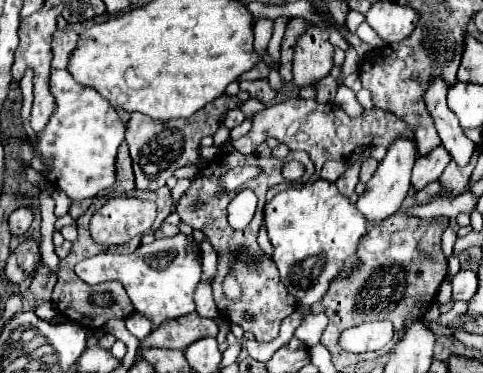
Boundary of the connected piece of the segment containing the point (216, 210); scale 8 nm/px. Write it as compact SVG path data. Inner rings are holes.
M290 151L284 159L276 159L276 157L266 157L262 159L260 157L260 167L262 167L262 173L246 183L244 187L252 189L258 197L258 209L256 209L256 215L254 219L250 221L250 225L242 231L236 231L228 225L228 219L226 219L226 207L228 203L236 197L238 191L224 191L220 187L220 177L230 169L226 161L222 159L216 159L216 161L210 161L194 179L192 179L192 185L190 189L182 195L182 199L178 201L178 215L182 221L186 221L192 229L200 229L212 243L212 247L216 249L218 253L218 271L216 271L216 277L212 281L212 289L214 289L214 301L216 301L216 307L218 311L230 321L230 323L236 323L236 325L242 325L244 331L252 331L256 341L272 341L276 339L278 335L278 327L280 327L280 321L284 317L288 317L290 313L296 311L296 299L286 291L286 287L282 287L282 281L280 281L280 275L278 275L278 269L274 267L274 261L270 255L266 255L262 251L262 247L258 245L258 229L262 225L262 207L264 207L264 197L266 197L266 191L272 187L272 185L278 185L278 183L284 183L280 171L282 171L282 165L288 163L288 161L300 161L304 163L306 167L306 173L302 177L302 181L308 181L314 173L314 163L312 159L304 153L304 151ZM226 275L234 275L236 281L240 283L242 287L242 297L240 299L228 299L222 291L222 281Z

